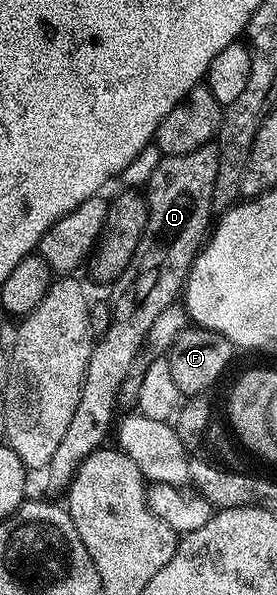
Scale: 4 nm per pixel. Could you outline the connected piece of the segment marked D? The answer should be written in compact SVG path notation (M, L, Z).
M208 143L188 154L163 156L157 163L157 171L153 171L148 179L145 196L149 219L145 223L145 235L141 235L141 243L137 243L137 251L133 251L133 259L129 259L123 274L113 282L115 290L109 296L109 331L105 331L91 346L89 367L85 371L77 411L73 411L69 431L65 431L49 466L53 480L70 482L85 458L106 442L103 440L110 429L112 432L119 392L139 352L144 352L149 329L165 307L176 304L187 284L187 273L208 236L213 221L211 200L218 166L218 144Z

